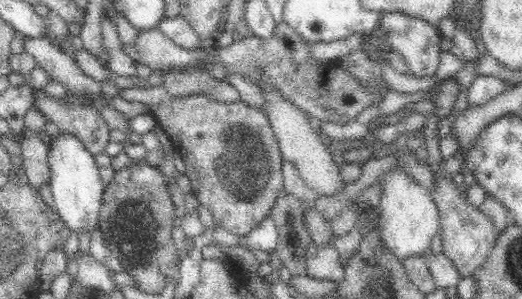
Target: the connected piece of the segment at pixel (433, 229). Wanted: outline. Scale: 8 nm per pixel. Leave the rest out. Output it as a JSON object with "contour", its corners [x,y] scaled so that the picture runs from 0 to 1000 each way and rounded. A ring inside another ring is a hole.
{"contour":[[[764,559],[749,565],[730,612],[736,622],[730,625],[730,672],[720,709],[732,813],[768,873],[795,853],[810,856],[824,836],[830,793],[843,776],[843,722],[826,639],[799,615]]]}

